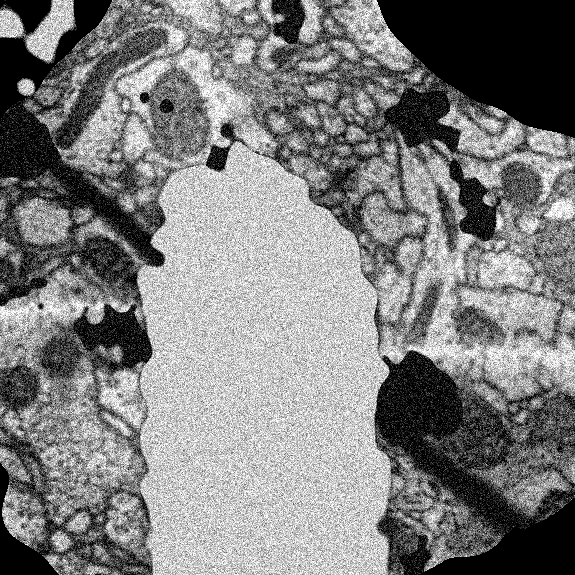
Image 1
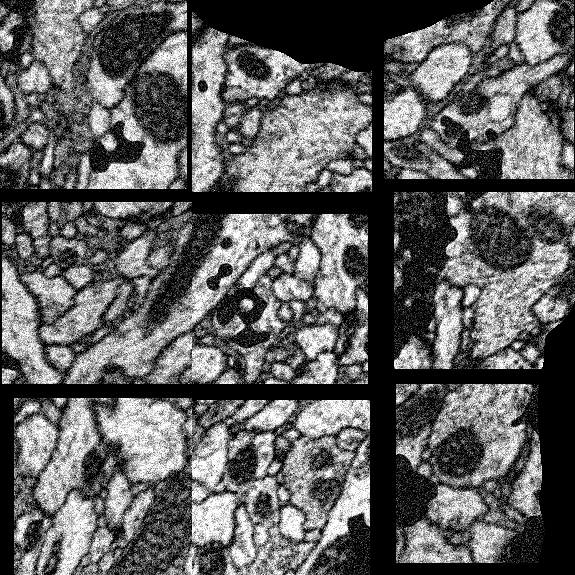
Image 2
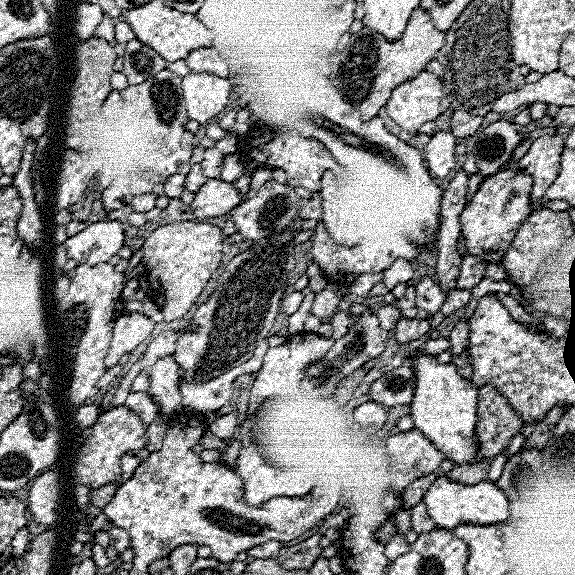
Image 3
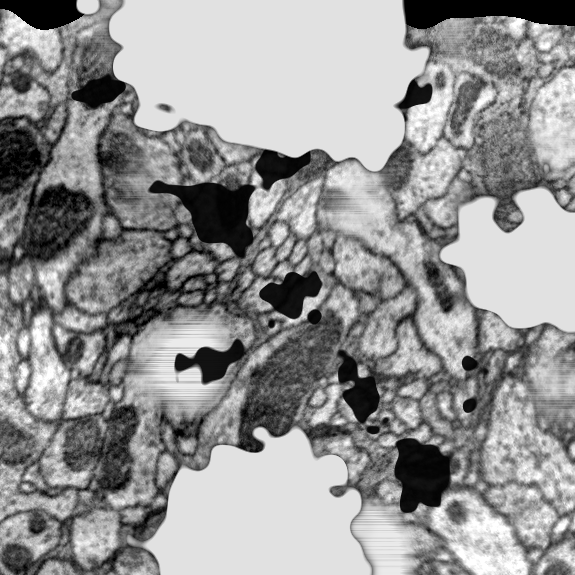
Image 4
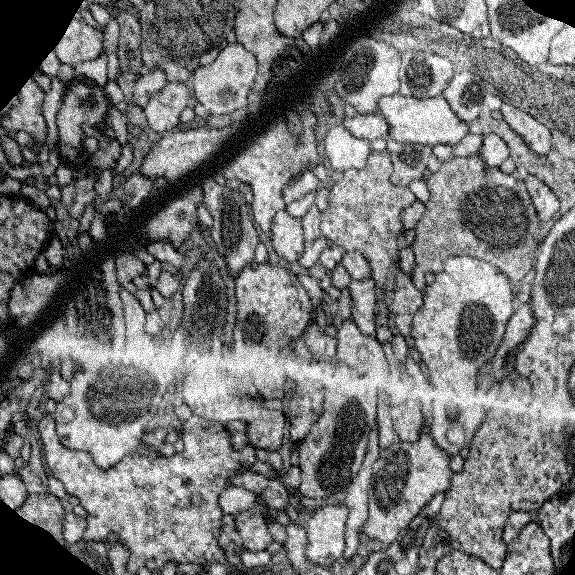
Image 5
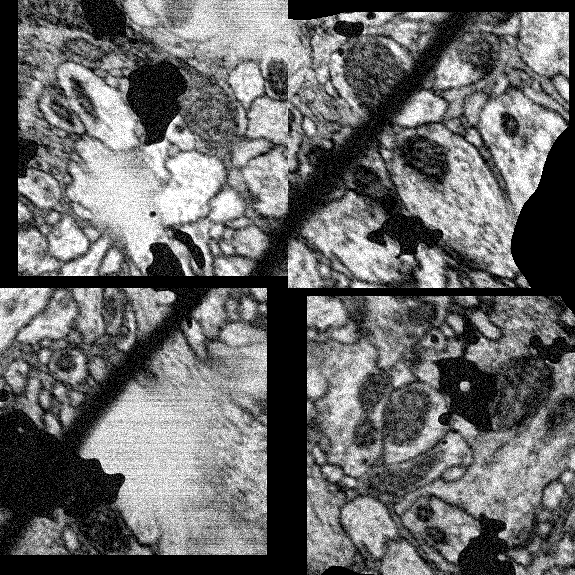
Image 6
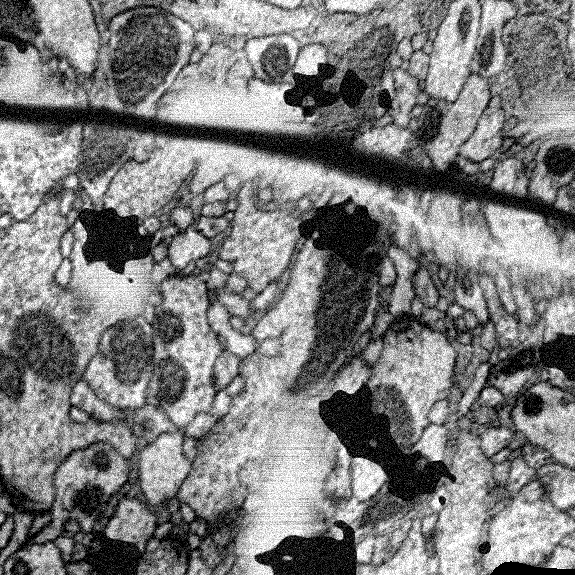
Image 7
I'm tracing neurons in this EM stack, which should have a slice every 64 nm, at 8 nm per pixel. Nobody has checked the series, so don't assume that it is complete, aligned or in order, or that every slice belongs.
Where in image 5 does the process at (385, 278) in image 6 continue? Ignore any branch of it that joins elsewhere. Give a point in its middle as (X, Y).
(408, 298)

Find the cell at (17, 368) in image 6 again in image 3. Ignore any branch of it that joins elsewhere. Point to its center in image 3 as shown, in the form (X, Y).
(428, 297)

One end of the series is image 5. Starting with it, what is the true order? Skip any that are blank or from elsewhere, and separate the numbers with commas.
5, 3, 1, 4, 7, 2, 6

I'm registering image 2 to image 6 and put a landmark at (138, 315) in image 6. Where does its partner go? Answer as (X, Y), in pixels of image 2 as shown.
(146, 305)

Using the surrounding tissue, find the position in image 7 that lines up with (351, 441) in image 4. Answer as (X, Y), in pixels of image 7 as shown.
(431, 337)

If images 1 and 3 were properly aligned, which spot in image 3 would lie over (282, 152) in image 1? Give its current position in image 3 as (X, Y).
(329, 335)

